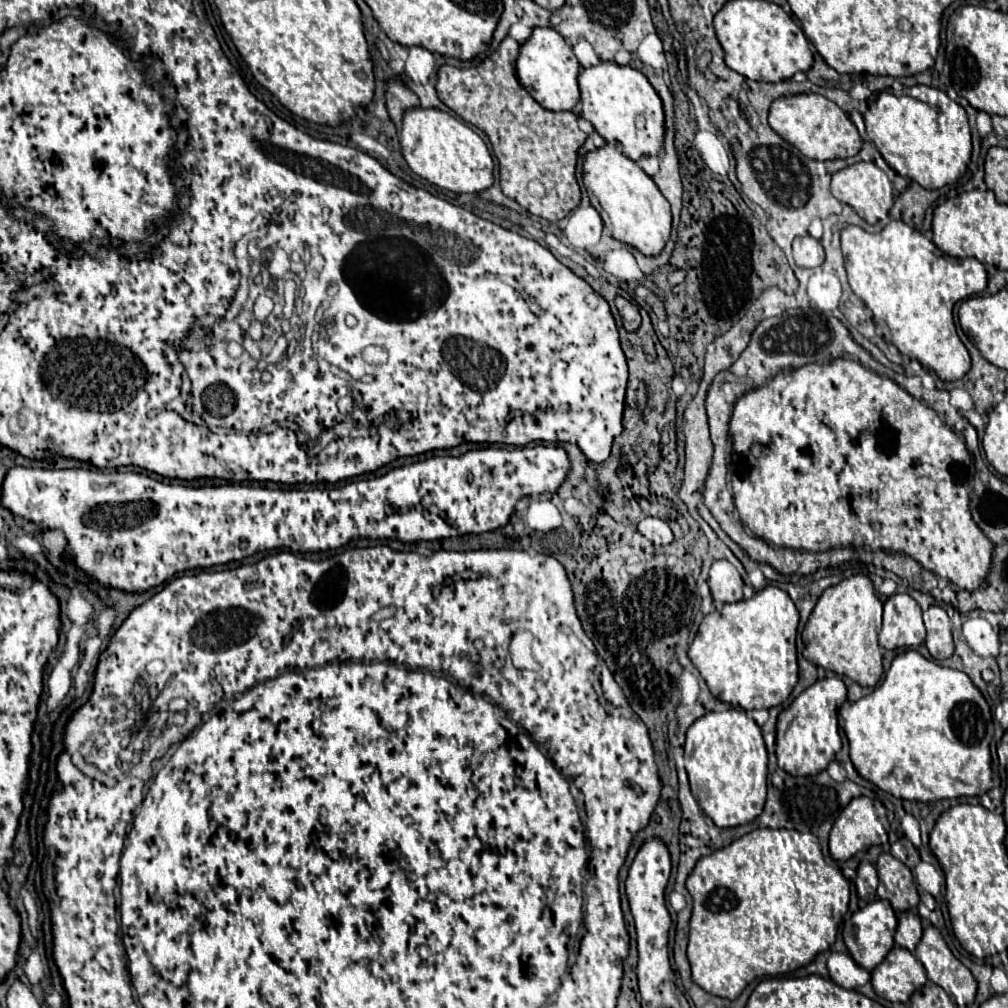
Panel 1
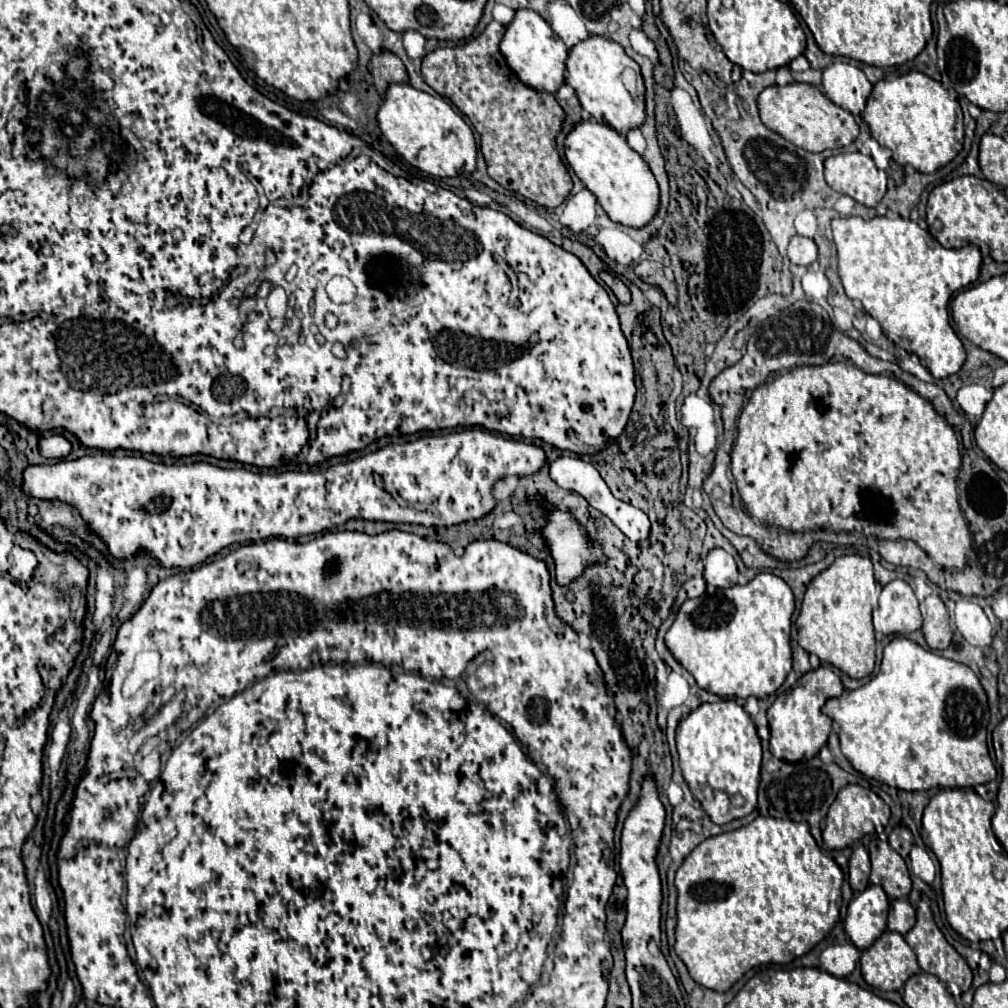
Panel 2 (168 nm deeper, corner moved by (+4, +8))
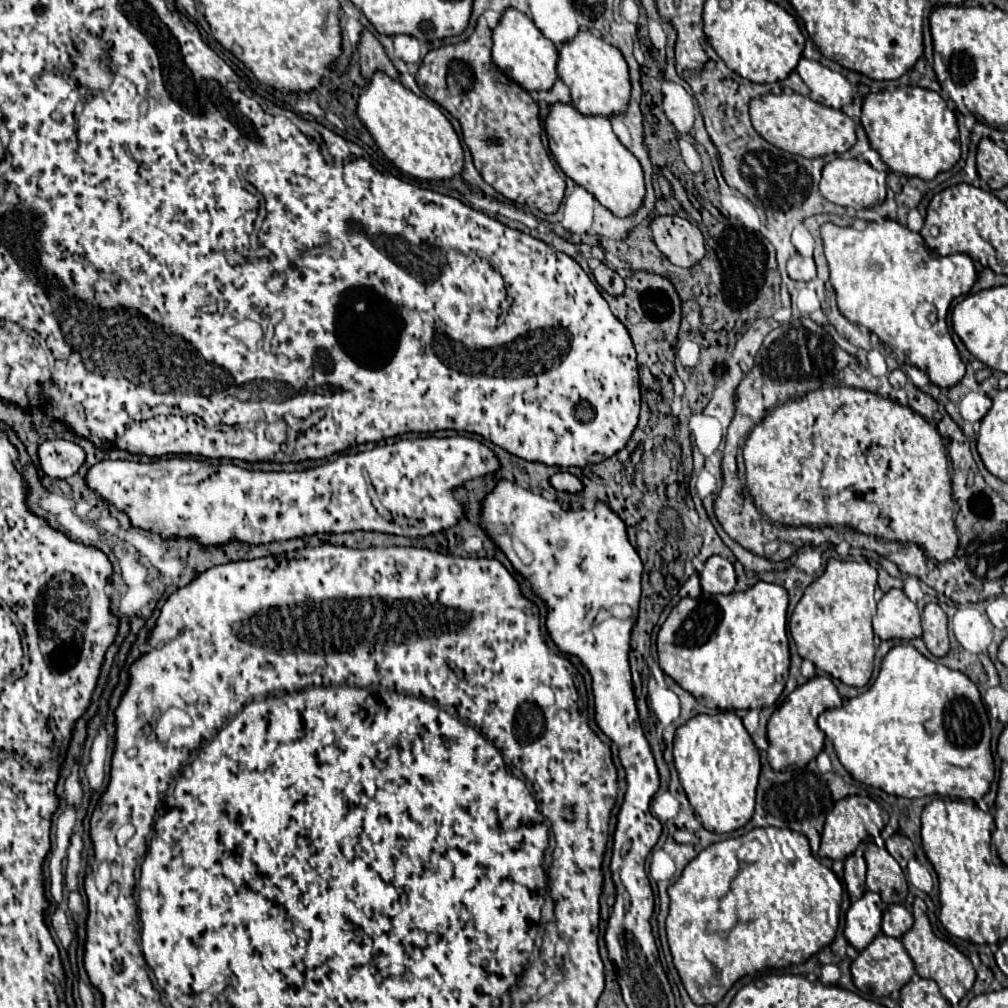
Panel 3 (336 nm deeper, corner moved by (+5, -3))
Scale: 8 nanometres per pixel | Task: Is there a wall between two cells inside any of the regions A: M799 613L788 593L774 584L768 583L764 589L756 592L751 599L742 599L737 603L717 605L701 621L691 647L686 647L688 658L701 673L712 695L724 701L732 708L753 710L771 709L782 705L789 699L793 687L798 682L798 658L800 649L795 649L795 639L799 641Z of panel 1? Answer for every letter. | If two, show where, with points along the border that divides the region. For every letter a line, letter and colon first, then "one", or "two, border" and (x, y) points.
A: one

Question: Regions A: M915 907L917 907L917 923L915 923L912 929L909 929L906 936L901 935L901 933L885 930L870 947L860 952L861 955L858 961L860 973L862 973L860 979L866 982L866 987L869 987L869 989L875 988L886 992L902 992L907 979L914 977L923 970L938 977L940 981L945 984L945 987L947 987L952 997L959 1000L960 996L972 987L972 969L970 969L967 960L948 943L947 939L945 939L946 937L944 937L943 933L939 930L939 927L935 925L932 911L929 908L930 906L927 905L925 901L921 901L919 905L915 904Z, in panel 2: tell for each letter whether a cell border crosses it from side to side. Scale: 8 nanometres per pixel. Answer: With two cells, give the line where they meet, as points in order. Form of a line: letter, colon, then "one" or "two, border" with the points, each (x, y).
A: two, border (904, 936), (903, 938), (912, 949), (918, 962), (918, 967), (921, 970)

